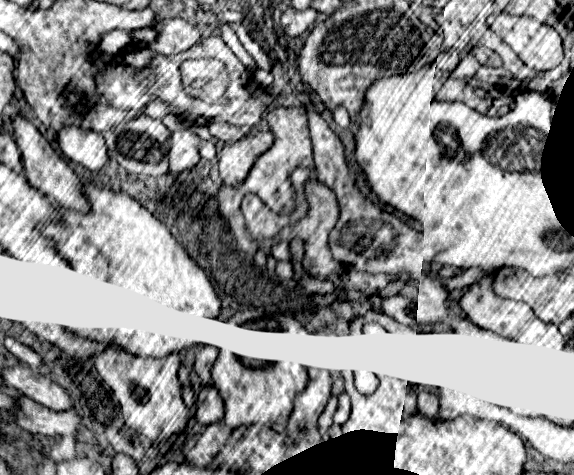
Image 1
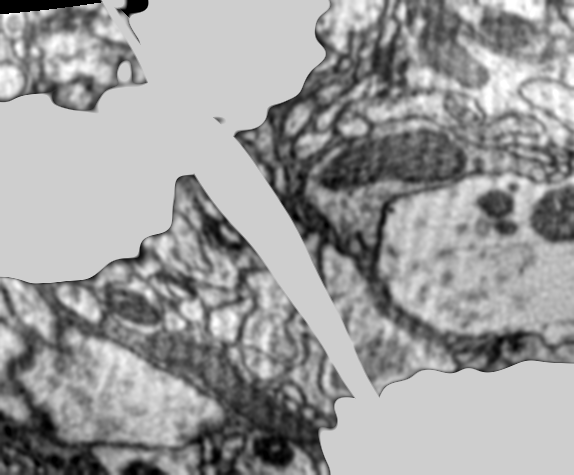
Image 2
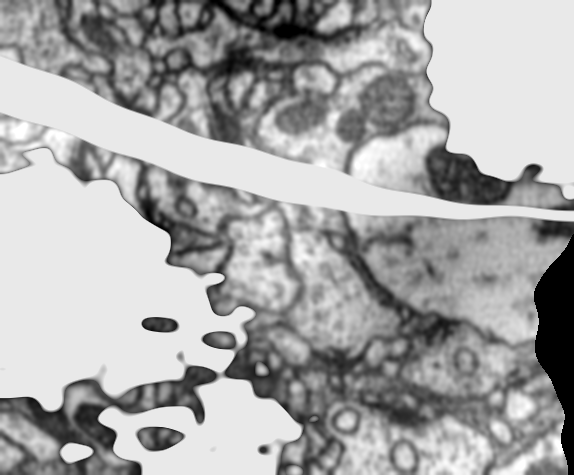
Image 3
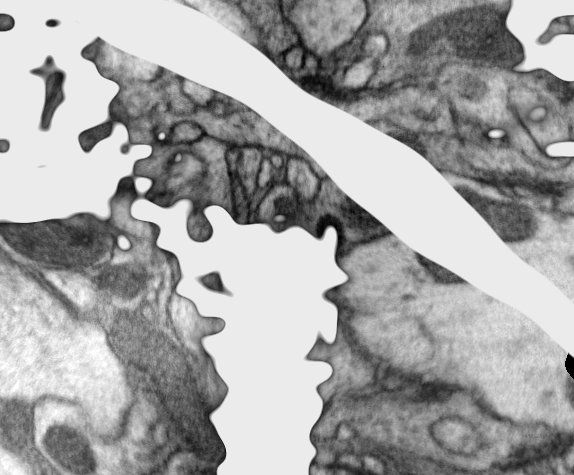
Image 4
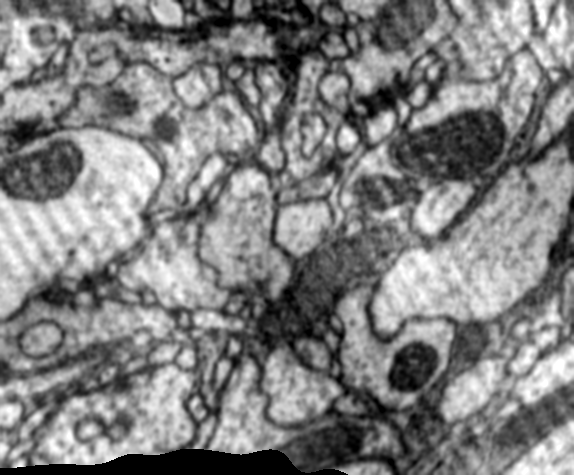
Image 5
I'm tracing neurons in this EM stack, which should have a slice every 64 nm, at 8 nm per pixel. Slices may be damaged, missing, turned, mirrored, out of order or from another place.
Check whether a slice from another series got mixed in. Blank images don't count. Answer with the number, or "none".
none

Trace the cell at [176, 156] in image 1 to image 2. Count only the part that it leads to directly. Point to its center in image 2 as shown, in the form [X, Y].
[174, 323]

